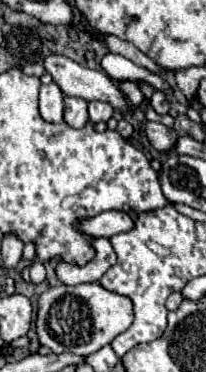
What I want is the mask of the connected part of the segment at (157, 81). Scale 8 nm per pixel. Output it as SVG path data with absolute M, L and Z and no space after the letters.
M106 54L102 58L102 68L114 80L144 80L144 82L152 84L156 90L170 94L170 86L158 74L136 66L134 62L130 62L128 58L124 58L120 54Z

